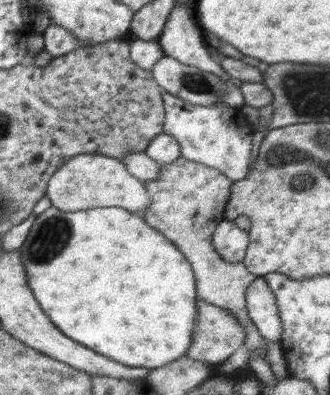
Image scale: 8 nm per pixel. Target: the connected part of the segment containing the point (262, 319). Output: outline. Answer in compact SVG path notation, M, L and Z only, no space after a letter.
M256 276L246 290L247 315L266 345L274 351L282 339L282 321L278 315L276 298L264 276Z

